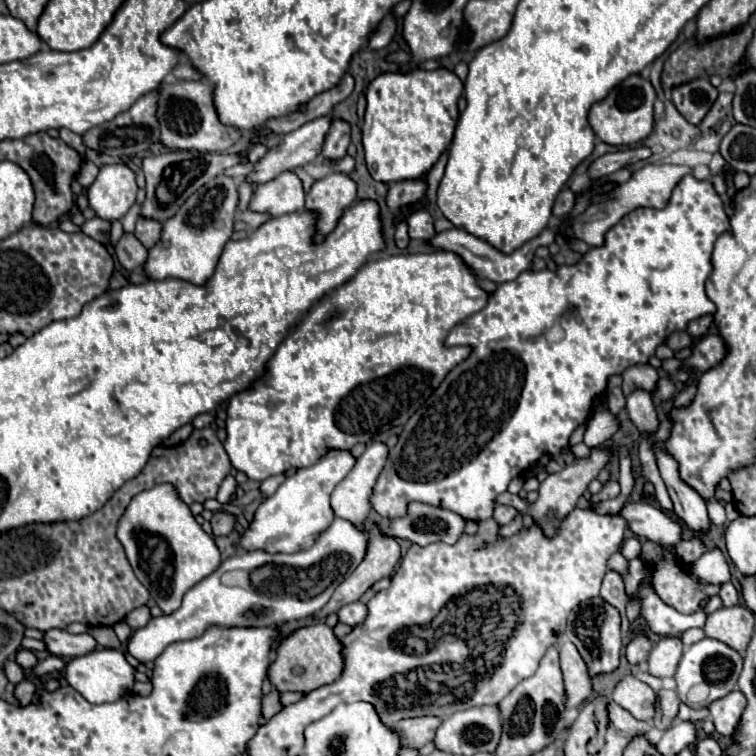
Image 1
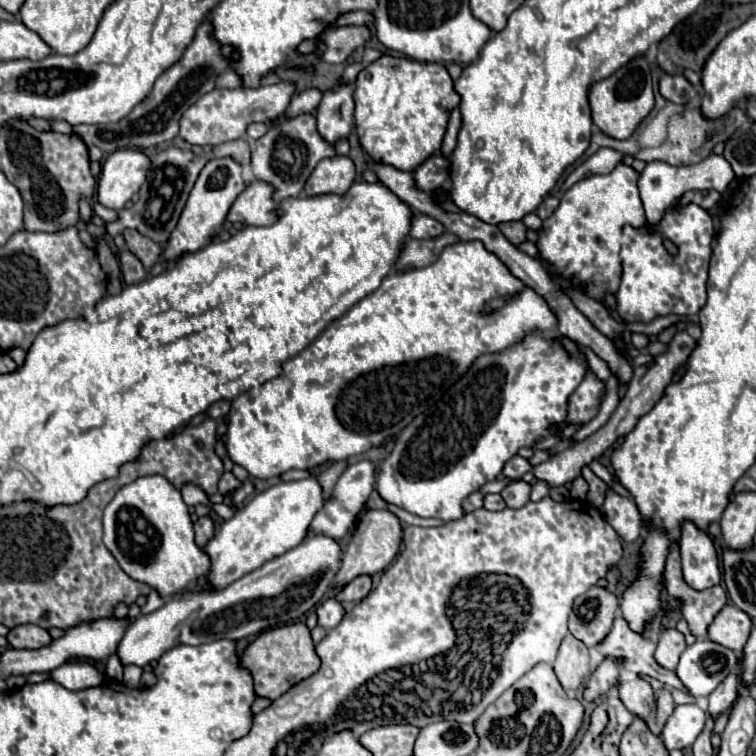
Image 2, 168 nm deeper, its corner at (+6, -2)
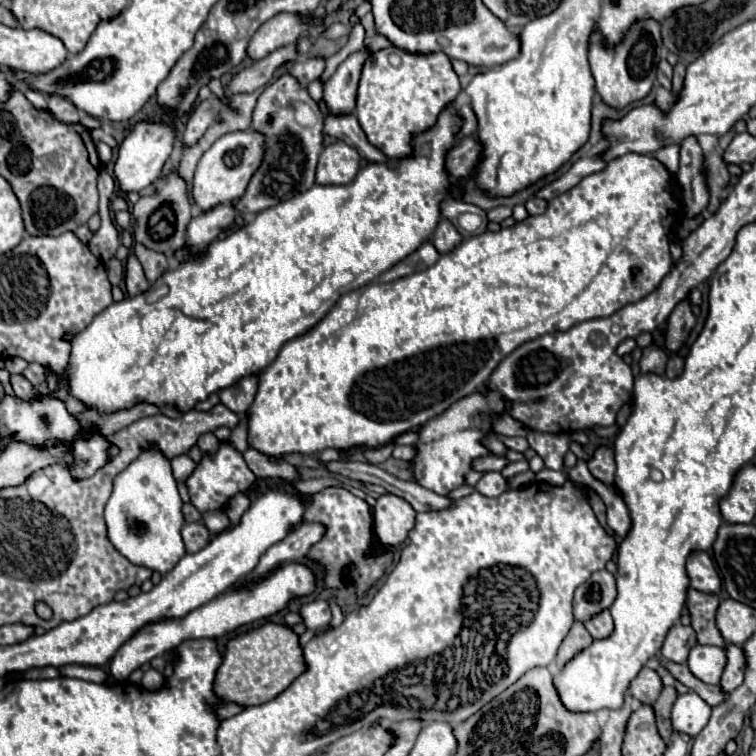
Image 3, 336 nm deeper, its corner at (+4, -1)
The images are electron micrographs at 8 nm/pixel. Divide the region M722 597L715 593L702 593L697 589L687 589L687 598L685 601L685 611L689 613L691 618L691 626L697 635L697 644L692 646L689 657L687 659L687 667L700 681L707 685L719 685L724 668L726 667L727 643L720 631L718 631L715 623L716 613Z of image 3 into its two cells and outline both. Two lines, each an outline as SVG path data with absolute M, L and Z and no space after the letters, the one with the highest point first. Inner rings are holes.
M687 589L685 611L691 618L691 626L697 635L697 644L725 647L727 643L715 623L716 613L722 597L715 593L702 593L697 589Z
M696 644L691 648L687 667L692 675L707 685L719 685L726 662L725 647Z

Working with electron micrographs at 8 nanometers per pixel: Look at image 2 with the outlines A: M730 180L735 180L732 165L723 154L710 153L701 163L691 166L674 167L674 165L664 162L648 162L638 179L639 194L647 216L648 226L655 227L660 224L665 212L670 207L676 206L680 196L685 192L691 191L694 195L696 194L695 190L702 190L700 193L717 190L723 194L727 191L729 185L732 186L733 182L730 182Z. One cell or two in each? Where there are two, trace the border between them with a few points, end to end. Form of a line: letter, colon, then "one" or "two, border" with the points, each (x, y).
A: one

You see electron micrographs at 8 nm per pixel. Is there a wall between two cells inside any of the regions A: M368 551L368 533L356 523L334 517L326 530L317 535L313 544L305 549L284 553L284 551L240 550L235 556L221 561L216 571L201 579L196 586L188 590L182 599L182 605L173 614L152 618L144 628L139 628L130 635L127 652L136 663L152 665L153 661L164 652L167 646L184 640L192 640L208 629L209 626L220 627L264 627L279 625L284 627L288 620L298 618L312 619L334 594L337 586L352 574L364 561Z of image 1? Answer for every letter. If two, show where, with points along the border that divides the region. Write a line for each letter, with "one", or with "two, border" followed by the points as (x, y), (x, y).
A: one

